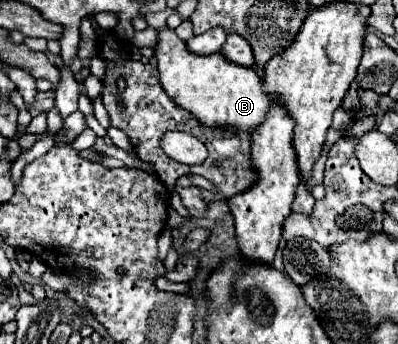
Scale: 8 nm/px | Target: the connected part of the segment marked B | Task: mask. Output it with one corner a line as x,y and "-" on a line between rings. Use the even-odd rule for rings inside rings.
169,27
159,29
159,35
155,57
159,61
157,69
161,75
161,85
167,95
199,119
199,123
205,123
205,127
225,127
253,133
267,119
269,99
261,87
261,77
253,69
237,67
221,57
221,53
207,57
193,55
187,51
185,41
179,39

